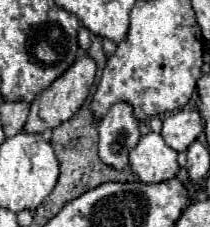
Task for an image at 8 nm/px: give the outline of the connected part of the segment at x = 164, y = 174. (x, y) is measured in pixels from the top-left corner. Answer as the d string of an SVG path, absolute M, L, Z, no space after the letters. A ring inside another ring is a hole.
M149 132L131 150L129 168L141 182L165 182L177 176L177 152L163 142L161 134Z

